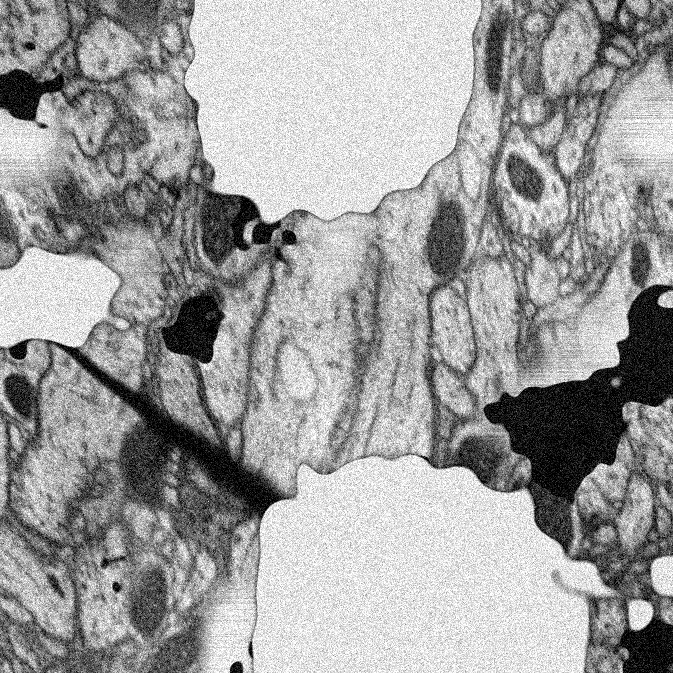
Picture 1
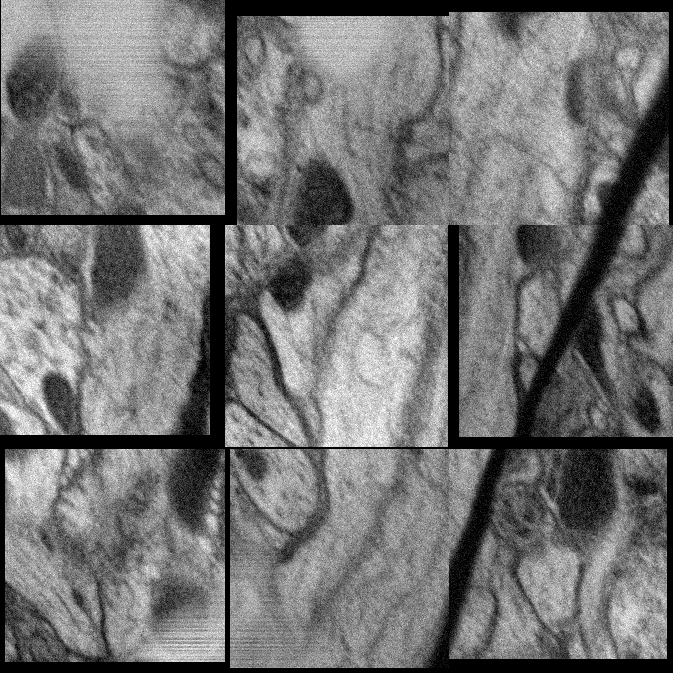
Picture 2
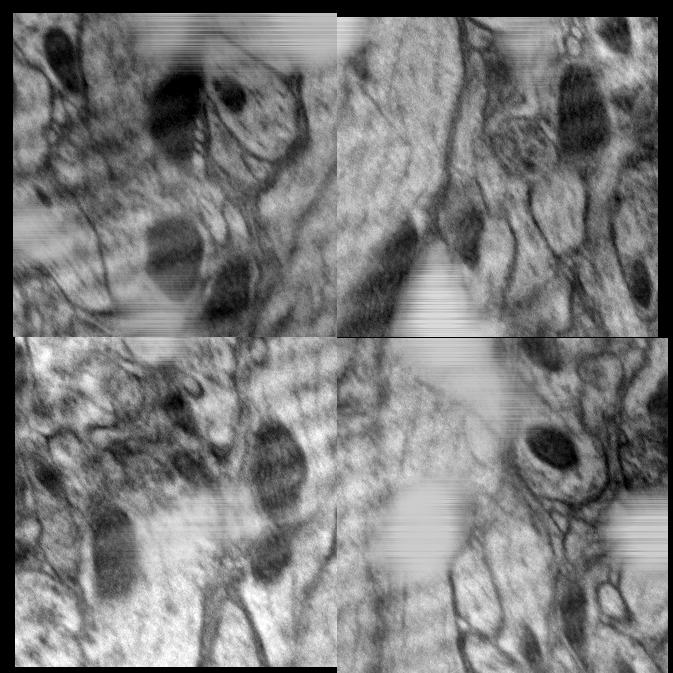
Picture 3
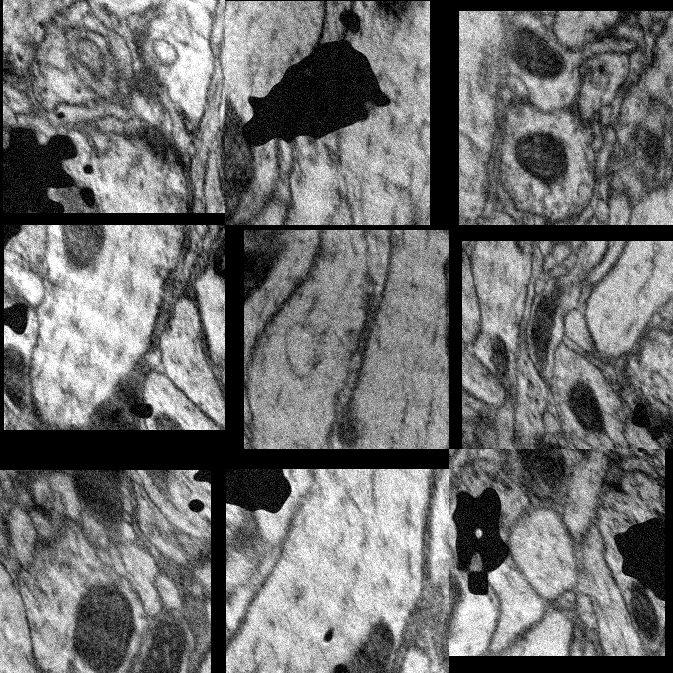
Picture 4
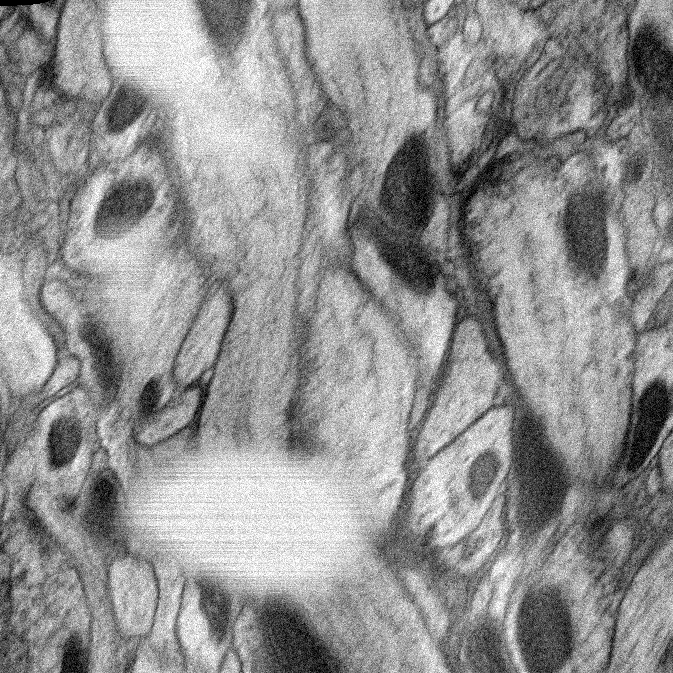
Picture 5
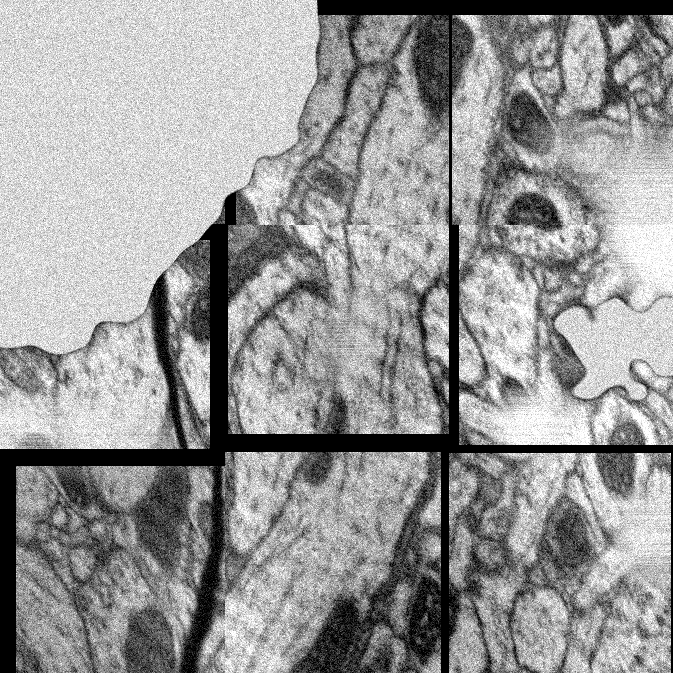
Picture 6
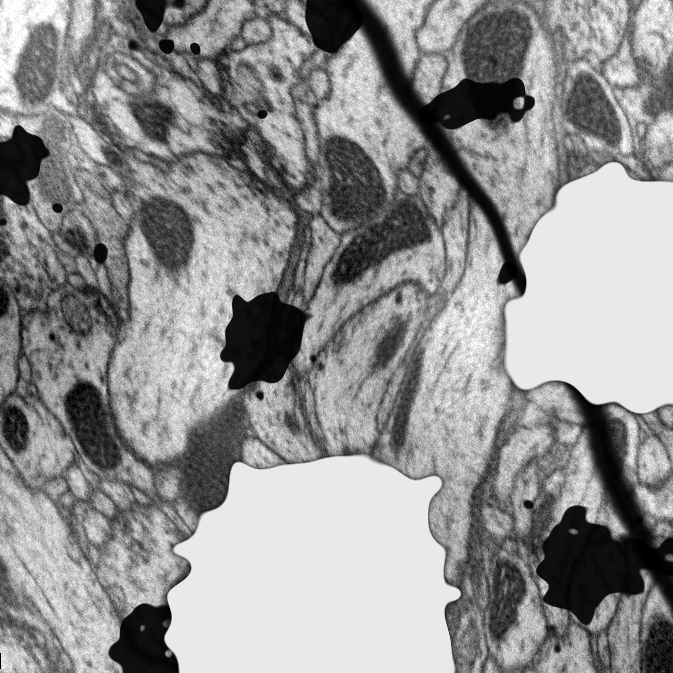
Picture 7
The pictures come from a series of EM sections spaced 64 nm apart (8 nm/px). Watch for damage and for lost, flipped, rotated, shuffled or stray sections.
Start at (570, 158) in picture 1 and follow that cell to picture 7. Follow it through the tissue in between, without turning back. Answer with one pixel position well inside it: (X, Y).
(667, 139)

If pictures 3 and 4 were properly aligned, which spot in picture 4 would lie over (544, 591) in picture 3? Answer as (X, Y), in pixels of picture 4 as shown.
(521, 310)

